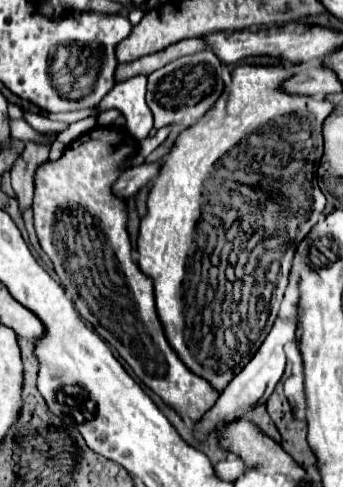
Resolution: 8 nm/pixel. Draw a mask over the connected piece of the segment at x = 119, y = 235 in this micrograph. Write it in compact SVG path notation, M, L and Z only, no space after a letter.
M111 127L93 129L73 141L61 159L43 163L35 173L35 231L41 243L41 249L49 255L55 265L55 273L65 285L69 297L73 299L81 317L93 325L103 341L117 349L117 353L125 359L125 363L133 369L133 373L155 391L169 407L173 407L179 415L189 417L197 423L203 413L213 407L219 393L201 377L193 375L175 355L171 345L163 335L163 327L159 323L153 299L153 283L143 277L137 263L131 259L131 241L127 235L127 211L123 199L117 199L111 193L111 183L119 177L117 169L123 161L137 153L139 145L129 137L129 133L115 131Z

